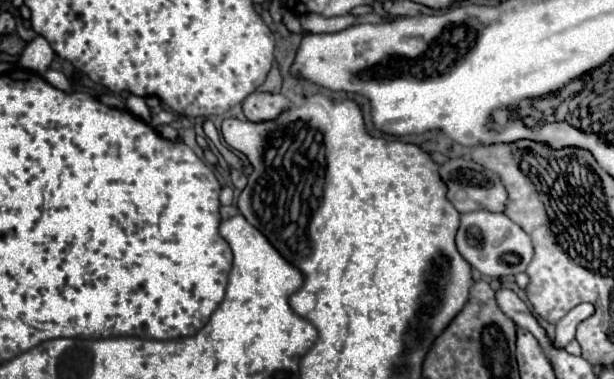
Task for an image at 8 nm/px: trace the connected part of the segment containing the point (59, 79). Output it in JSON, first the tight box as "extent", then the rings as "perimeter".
{"extent":[45,69,74,93],"perimeter":[[[49,69],[45,75],[45,79],[56,88],[66,91],[66,93],[74,92],[73,87],[67,77],[60,71]]]}

